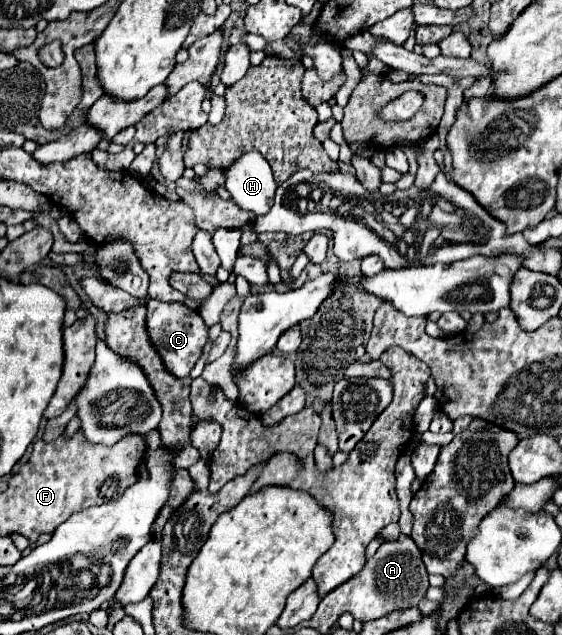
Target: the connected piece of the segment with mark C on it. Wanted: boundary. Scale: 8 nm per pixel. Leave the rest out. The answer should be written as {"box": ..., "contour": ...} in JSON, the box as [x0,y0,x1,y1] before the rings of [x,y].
{"box":[137,298,207,378],"contour":[[[141,298],[137,304],[143,304],[147,308],[147,334],[151,340],[151,346],[161,356],[161,362],[167,372],[171,372],[175,378],[185,378],[193,370],[195,362],[199,360],[203,346],[207,342],[207,324],[199,316],[199,312],[189,310],[181,304],[167,304],[167,302],[153,302],[153,298]]]}

